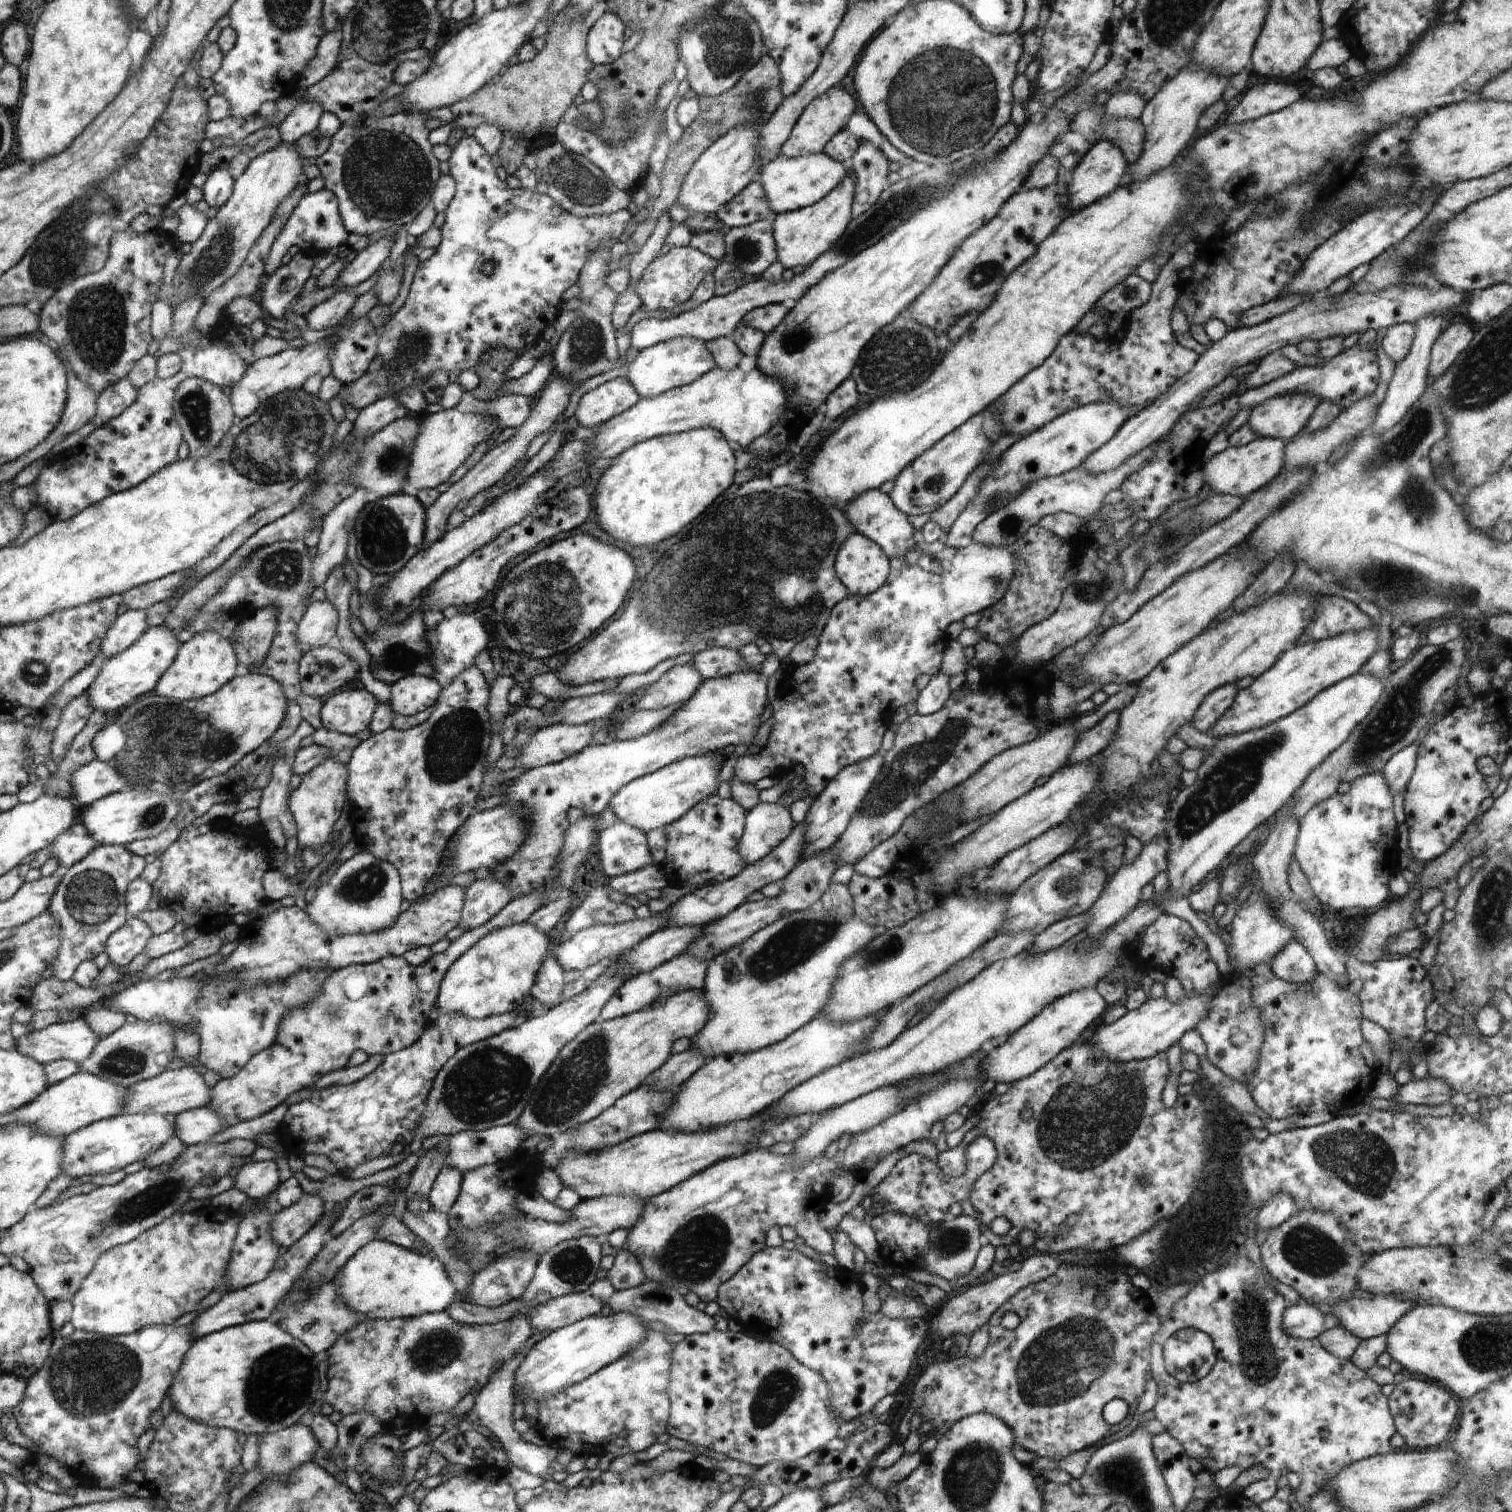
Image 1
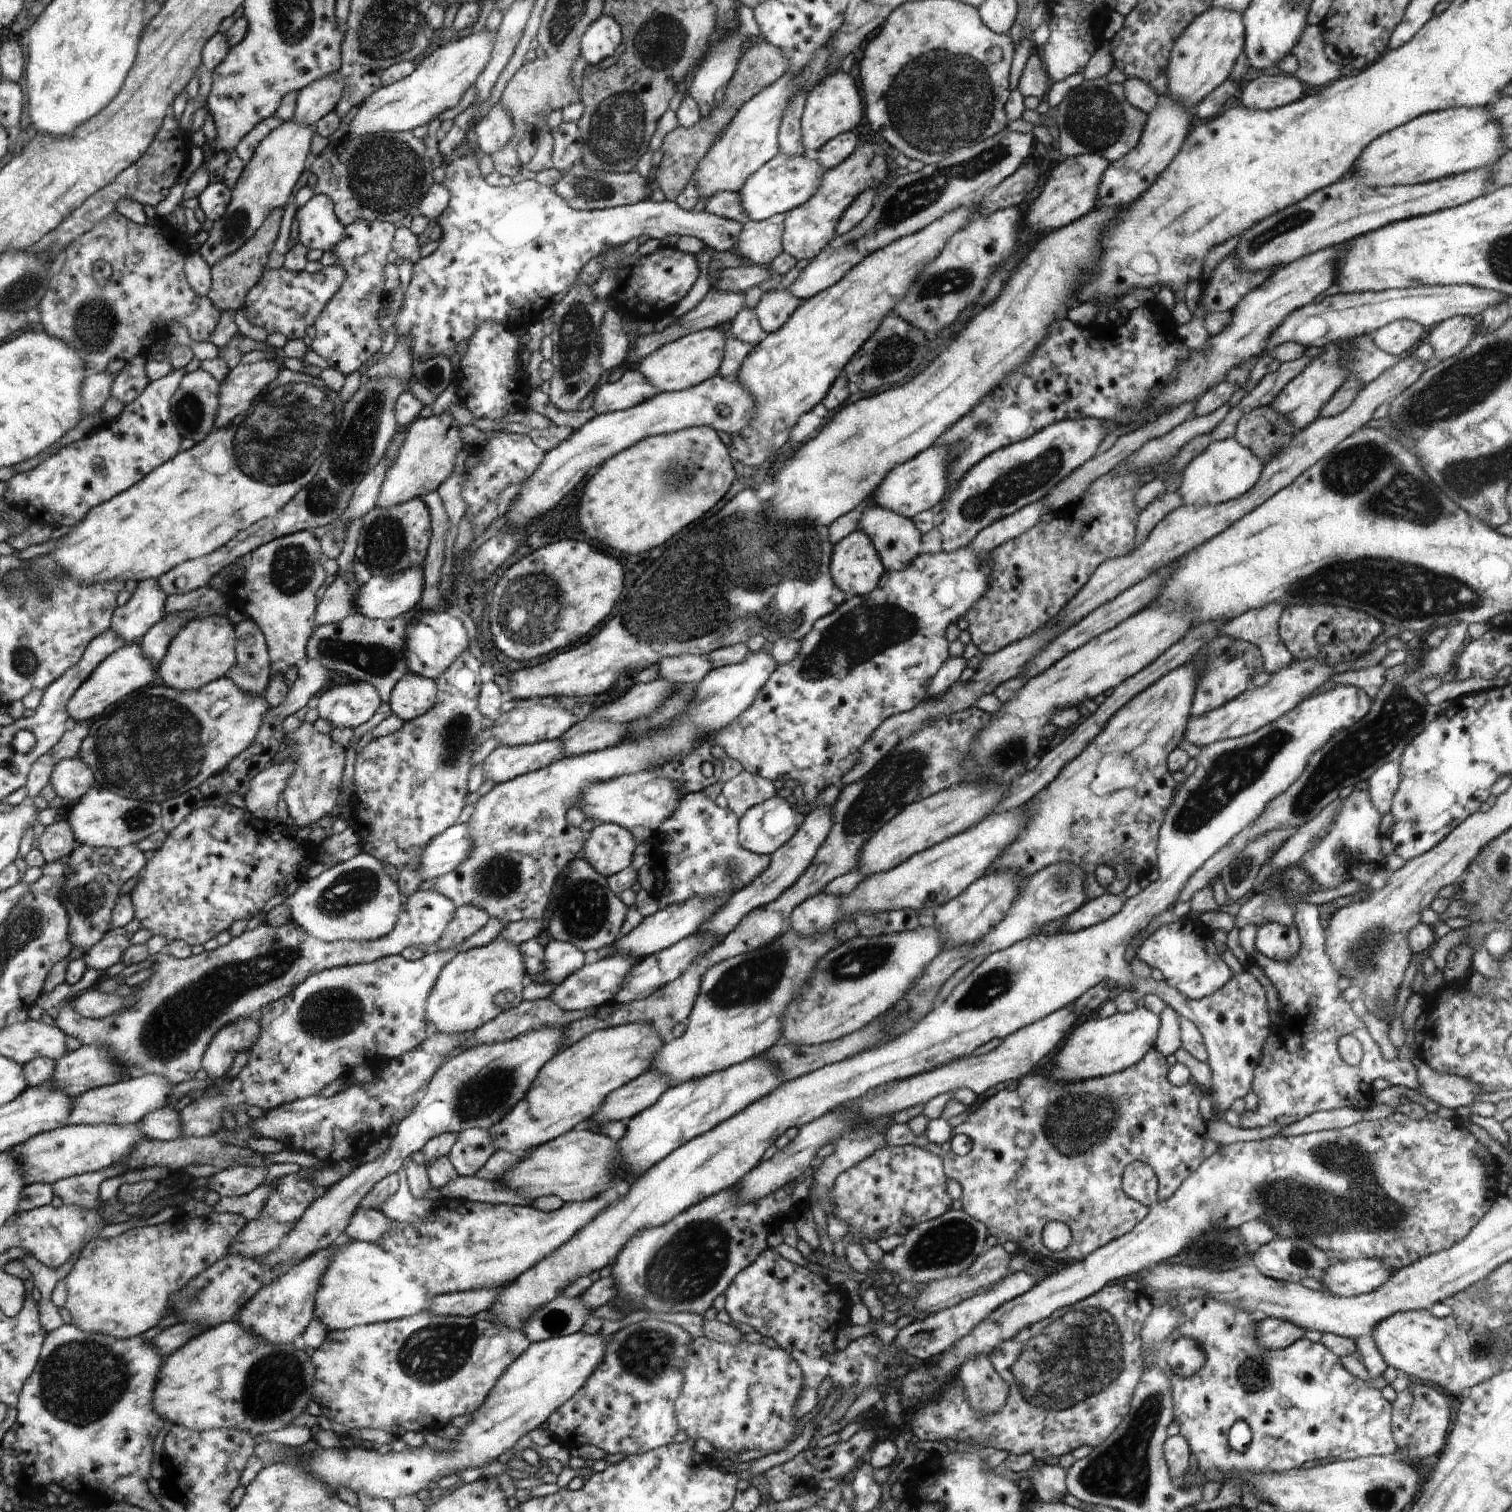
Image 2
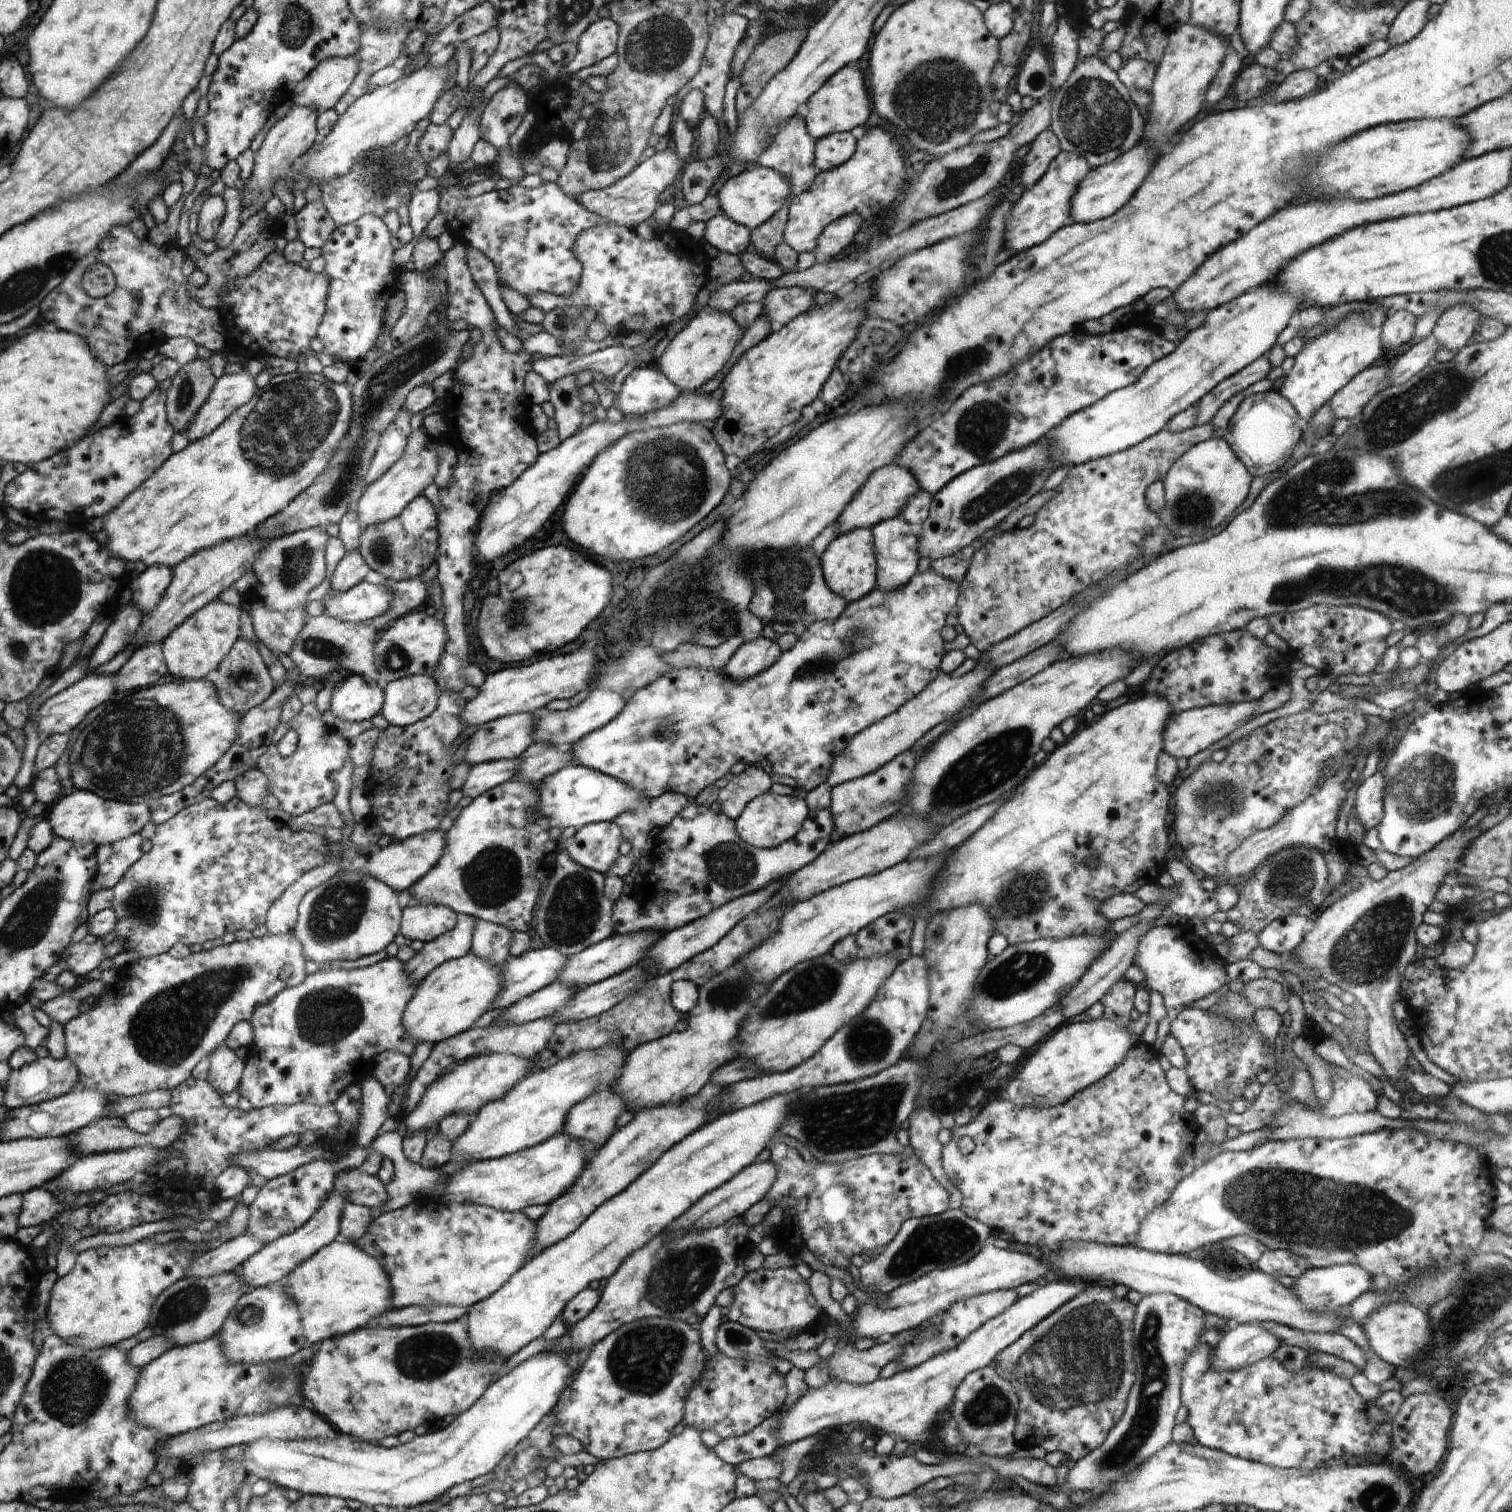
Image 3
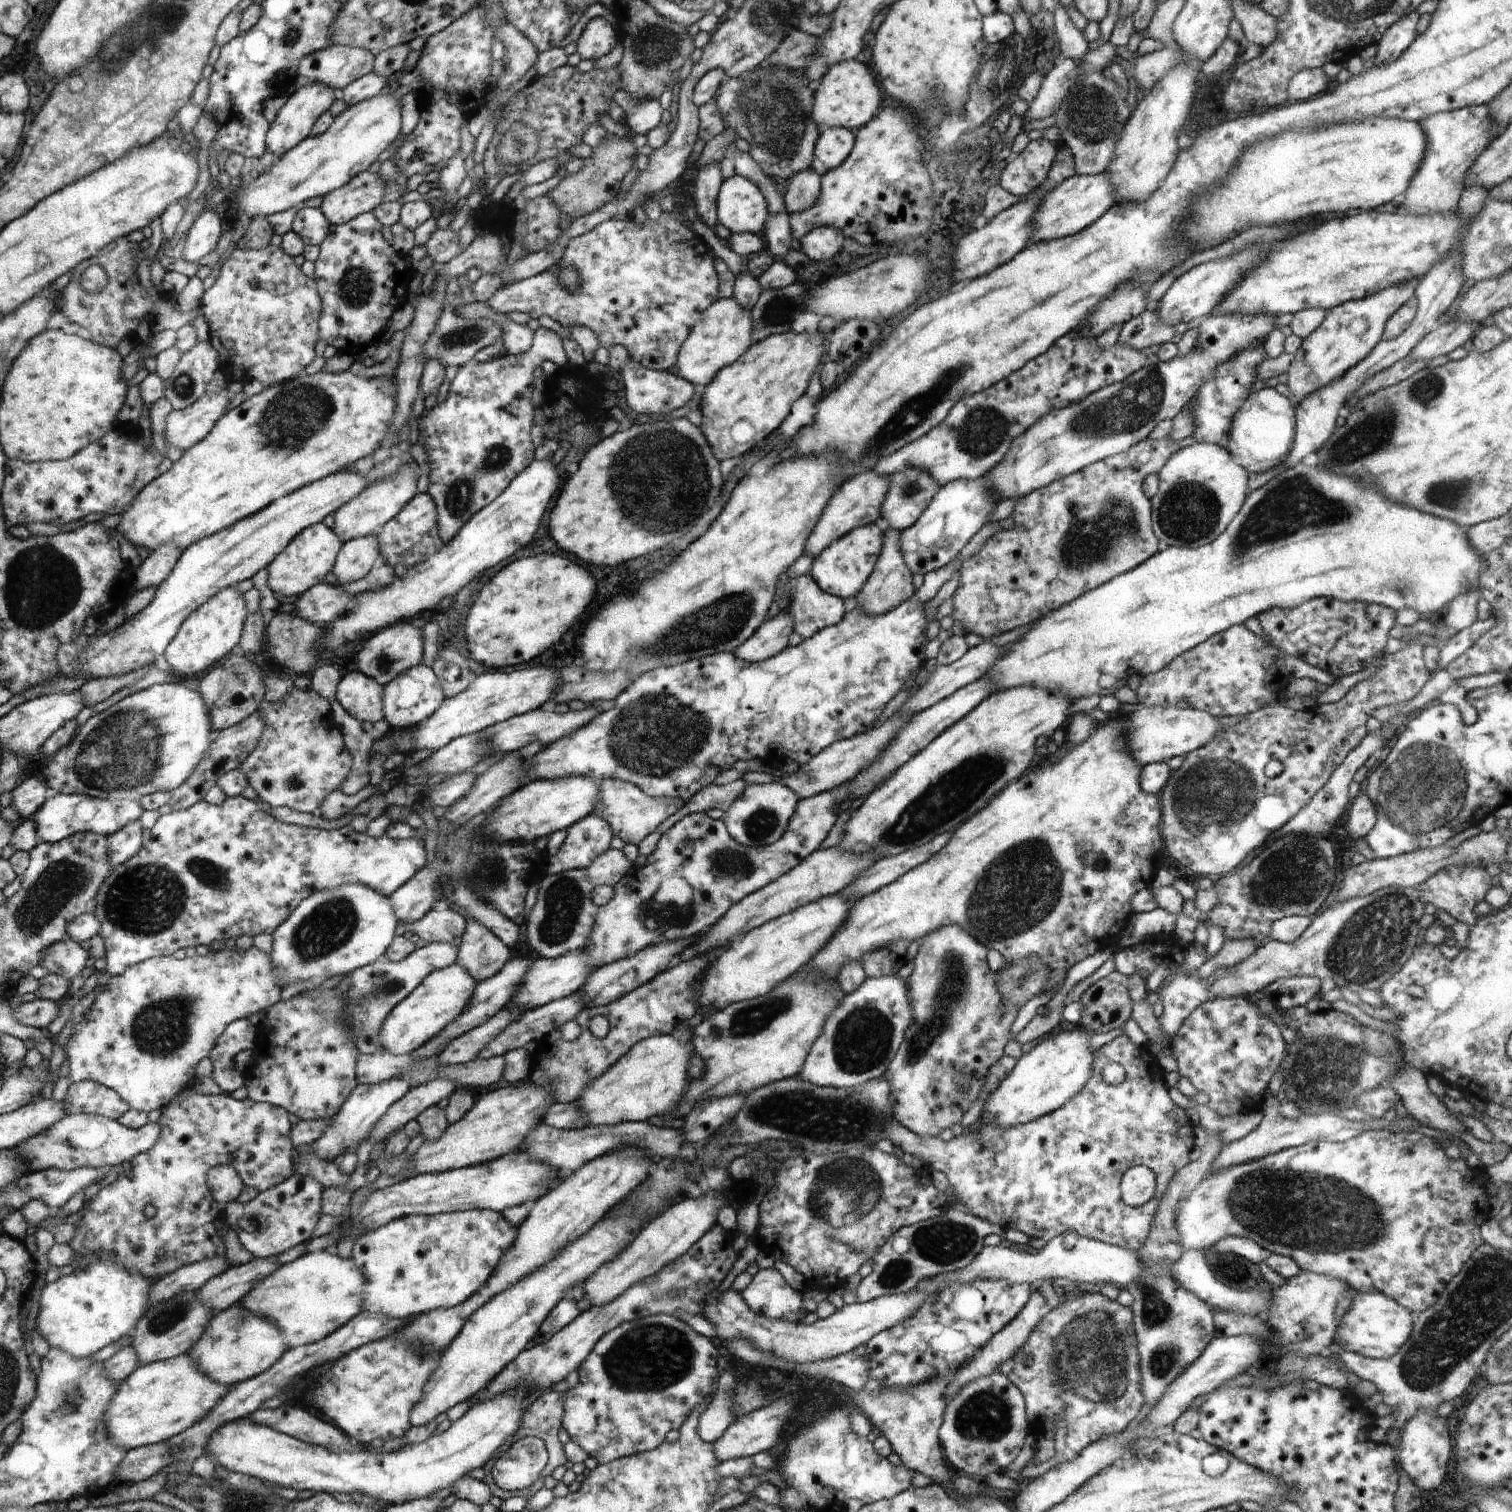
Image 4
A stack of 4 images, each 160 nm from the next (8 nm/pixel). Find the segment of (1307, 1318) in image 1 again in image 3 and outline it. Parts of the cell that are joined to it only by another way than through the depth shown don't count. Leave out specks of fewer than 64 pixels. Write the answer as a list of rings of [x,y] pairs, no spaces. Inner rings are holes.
[[[1261,1324],[1232,1325],[1213,1348],[1209,1358],[1210,1368],[1215,1373],[1243,1369],[1270,1358],[1280,1344]]]

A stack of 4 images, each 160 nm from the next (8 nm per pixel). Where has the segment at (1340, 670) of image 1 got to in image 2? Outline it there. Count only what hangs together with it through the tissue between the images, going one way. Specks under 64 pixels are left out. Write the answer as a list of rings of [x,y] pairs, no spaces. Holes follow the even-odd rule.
[[[1314,659],[1294,661],[1273,673],[1267,684],[1260,687],[1252,686],[1226,704],[1212,709],[1198,716],[1190,715],[1187,720],[1183,739],[1200,747],[1207,747],[1218,741],[1235,739],[1242,735],[1256,732],[1259,728],[1270,724],[1292,710],[1300,701],[1304,700],[1313,690],[1334,675],[1334,665],[1318,663]]]

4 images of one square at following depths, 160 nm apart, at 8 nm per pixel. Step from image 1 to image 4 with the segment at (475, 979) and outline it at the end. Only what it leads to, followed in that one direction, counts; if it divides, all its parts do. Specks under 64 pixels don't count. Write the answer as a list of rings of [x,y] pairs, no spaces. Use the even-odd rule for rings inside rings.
[[[457,963],[426,976],[421,986],[402,1000],[382,1024],[379,1038],[384,1051],[406,1055],[428,1043],[428,1040],[440,1036],[448,1024],[452,1024],[465,1012],[466,1006],[474,998],[477,986],[478,982],[470,976],[470,972],[466,972],[466,968]]]

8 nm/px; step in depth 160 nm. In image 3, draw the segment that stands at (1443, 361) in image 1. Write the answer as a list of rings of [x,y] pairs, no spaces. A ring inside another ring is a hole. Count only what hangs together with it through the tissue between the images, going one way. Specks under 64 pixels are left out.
[[[1470,303],[1455,304],[1440,314],[1432,335],[1440,348],[1458,352],[1467,345],[1466,342],[1474,334],[1480,319],[1481,312]]]

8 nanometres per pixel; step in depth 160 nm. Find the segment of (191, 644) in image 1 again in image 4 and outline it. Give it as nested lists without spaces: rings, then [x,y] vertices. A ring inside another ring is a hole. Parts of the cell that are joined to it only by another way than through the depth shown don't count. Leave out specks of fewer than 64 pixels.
[[[228,587],[206,600],[206,603],[185,621],[181,631],[165,652],[164,657],[171,666],[172,673],[182,679],[202,676],[204,670],[208,670],[214,662],[222,660],[238,642],[241,642],[246,620],[244,596],[238,590]]]

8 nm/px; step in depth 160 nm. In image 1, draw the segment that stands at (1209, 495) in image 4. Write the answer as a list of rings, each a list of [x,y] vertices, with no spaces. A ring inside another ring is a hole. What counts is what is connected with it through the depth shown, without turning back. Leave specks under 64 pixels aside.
[[[1254,437],[1249,444],[1242,447],[1226,448],[1200,468],[1204,473],[1205,490],[1236,497],[1253,494],[1282,473],[1286,444],[1280,438]]]

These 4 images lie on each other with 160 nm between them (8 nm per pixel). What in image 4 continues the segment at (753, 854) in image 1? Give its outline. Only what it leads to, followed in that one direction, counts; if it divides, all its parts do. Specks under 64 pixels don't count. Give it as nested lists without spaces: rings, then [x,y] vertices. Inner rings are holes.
[[[778,782],[771,784],[751,784],[732,808],[725,814],[726,828],[739,844],[754,847],[768,847],[777,843],[788,831],[789,822],[797,814],[800,796],[793,789]]]

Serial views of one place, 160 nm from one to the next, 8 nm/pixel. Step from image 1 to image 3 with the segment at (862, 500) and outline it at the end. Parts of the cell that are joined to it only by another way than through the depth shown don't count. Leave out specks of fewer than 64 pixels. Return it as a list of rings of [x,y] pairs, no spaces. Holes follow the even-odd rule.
[[[894,517],[871,528],[874,535],[875,557],[877,562],[876,586],[875,589],[881,591],[896,590],[898,587],[904,587],[909,583],[911,576],[919,572],[919,552],[917,551],[918,536],[915,529],[912,528],[902,517]]]

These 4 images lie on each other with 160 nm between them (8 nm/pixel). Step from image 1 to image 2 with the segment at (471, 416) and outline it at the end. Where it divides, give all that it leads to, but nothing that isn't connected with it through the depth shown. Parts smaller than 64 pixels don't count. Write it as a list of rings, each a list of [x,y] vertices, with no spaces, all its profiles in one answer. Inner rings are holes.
[[[442,413],[438,417],[432,415],[427,419],[418,418],[404,429],[404,433],[404,442],[387,470],[378,495],[377,505],[385,509],[410,499],[420,499],[422,495],[435,491],[452,472],[456,450],[464,448],[460,436],[456,440],[456,420],[449,413]]]

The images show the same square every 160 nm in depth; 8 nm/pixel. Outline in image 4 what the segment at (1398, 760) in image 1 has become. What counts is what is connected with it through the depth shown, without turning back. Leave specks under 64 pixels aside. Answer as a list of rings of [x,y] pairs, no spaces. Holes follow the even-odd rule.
[[[1363,785],[1362,792],[1352,801],[1352,808],[1346,813],[1347,821],[1344,826],[1347,833],[1357,841],[1365,838],[1377,822],[1376,808],[1364,787]]]

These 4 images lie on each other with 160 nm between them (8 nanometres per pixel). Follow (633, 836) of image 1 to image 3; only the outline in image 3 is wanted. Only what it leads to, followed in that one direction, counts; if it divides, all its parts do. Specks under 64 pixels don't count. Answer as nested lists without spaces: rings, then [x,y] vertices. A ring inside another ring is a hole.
[[[610,822],[592,823],[585,827],[579,828],[570,840],[565,851],[575,863],[581,864],[584,868],[592,869],[606,875],[609,868],[613,866],[620,856],[618,847],[624,840],[621,828],[617,824]]]

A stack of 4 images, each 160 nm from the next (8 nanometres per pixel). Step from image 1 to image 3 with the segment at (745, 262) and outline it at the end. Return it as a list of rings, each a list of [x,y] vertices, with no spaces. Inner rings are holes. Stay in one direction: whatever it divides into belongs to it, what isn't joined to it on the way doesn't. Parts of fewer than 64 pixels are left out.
[[[782,203],[776,214],[768,222],[751,230],[751,249],[758,253],[762,252],[767,259],[774,259],[774,249],[783,240],[783,232],[788,217],[789,203]]]

